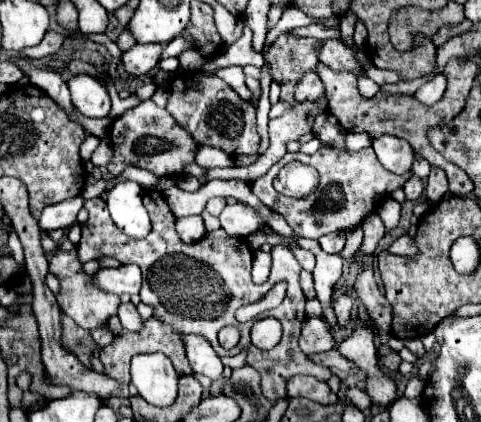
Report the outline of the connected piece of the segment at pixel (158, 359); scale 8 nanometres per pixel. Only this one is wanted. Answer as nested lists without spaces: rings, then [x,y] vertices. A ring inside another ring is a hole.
[[[138,354],[132,358],[132,384],[154,406],[172,406],[178,394],[178,374],[164,354]]]

